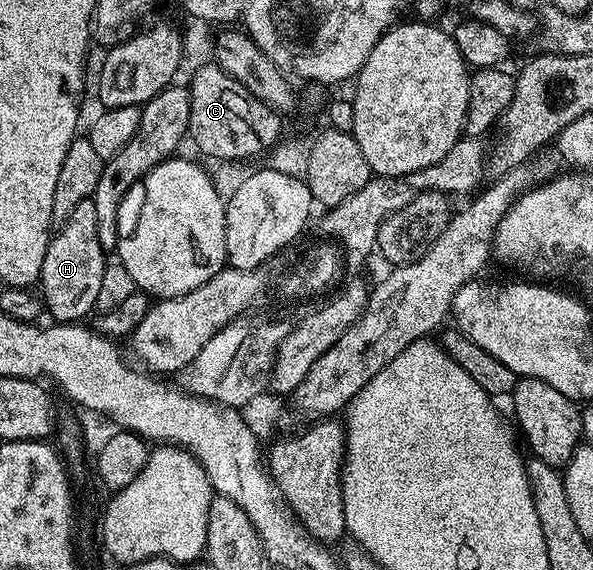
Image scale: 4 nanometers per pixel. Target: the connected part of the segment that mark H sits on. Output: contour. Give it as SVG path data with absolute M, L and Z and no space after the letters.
M93 199L79 202L68 222L64 222L51 235L48 242L48 250L44 254L44 266L42 267L42 279L40 281L40 295L44 301L44 308L47 313L51 312L53 319L58 322L82 322L86 315L97 309L96 297L100 294L100 281L104 278L104 270L108 263L108 254L100 246L98 227L96 226L96 206Z

